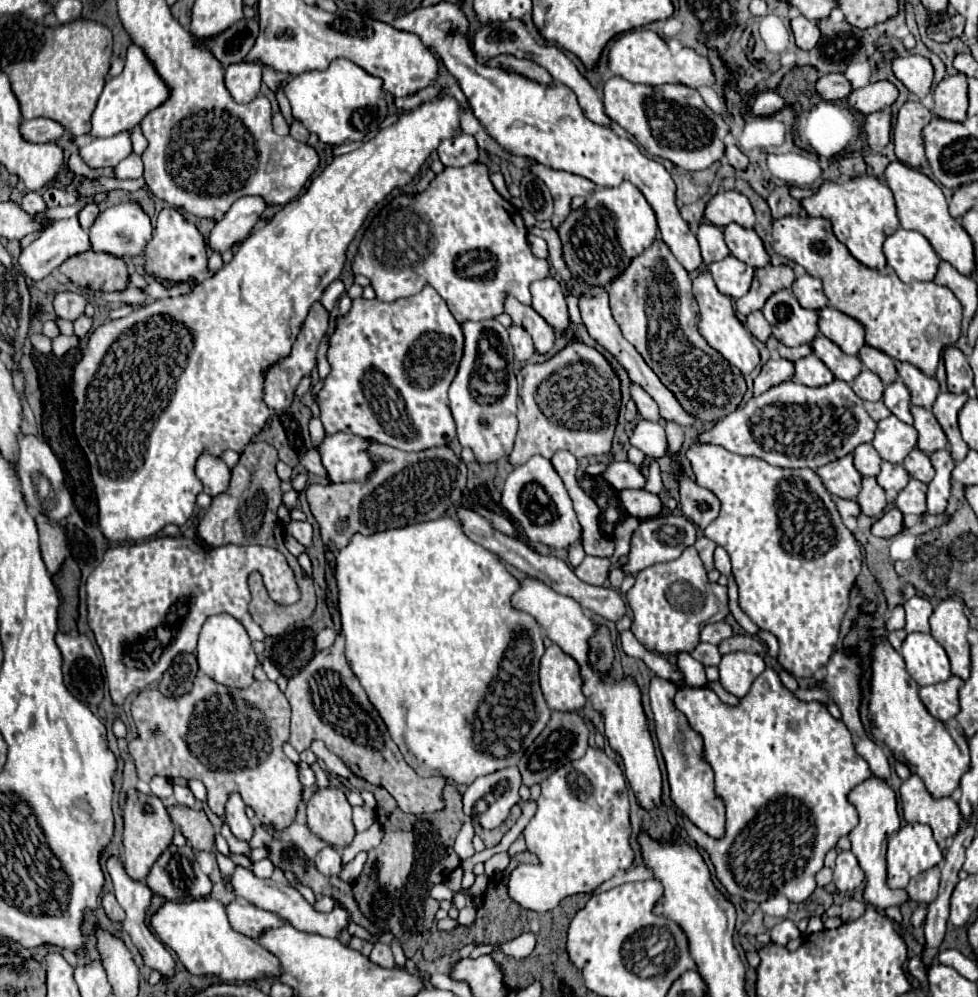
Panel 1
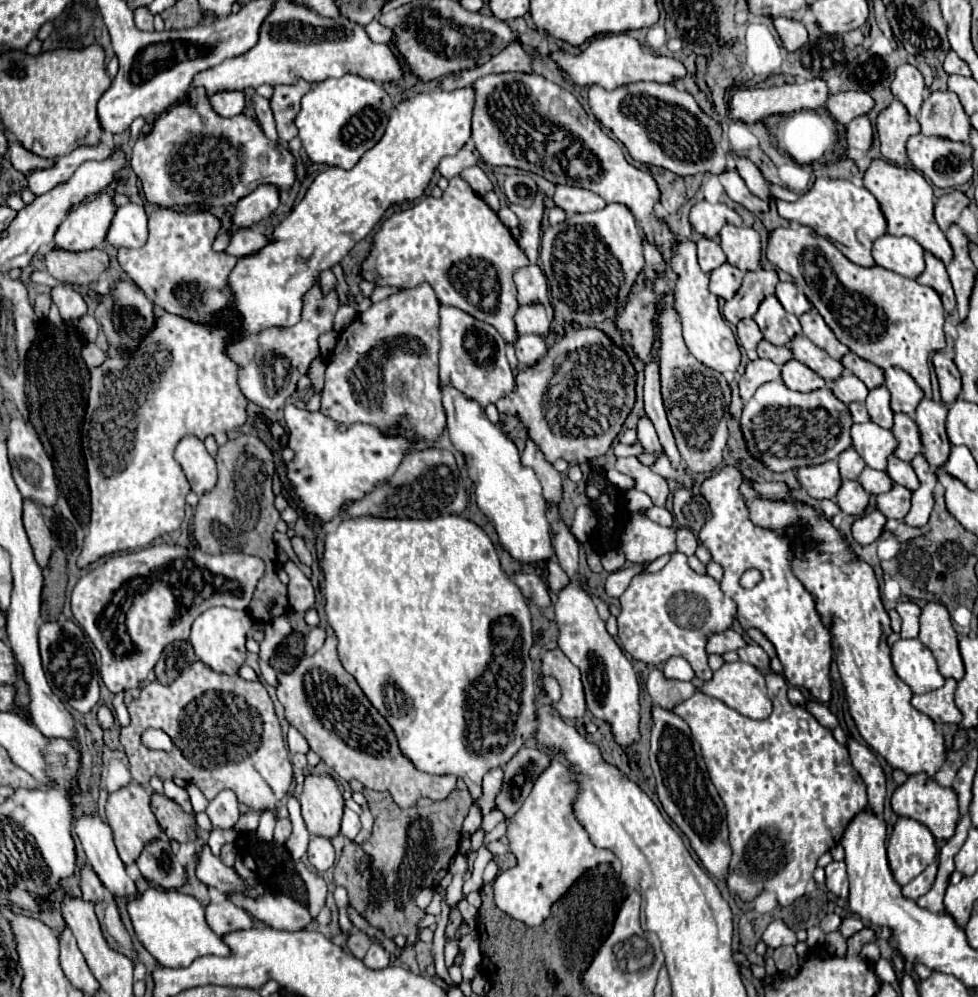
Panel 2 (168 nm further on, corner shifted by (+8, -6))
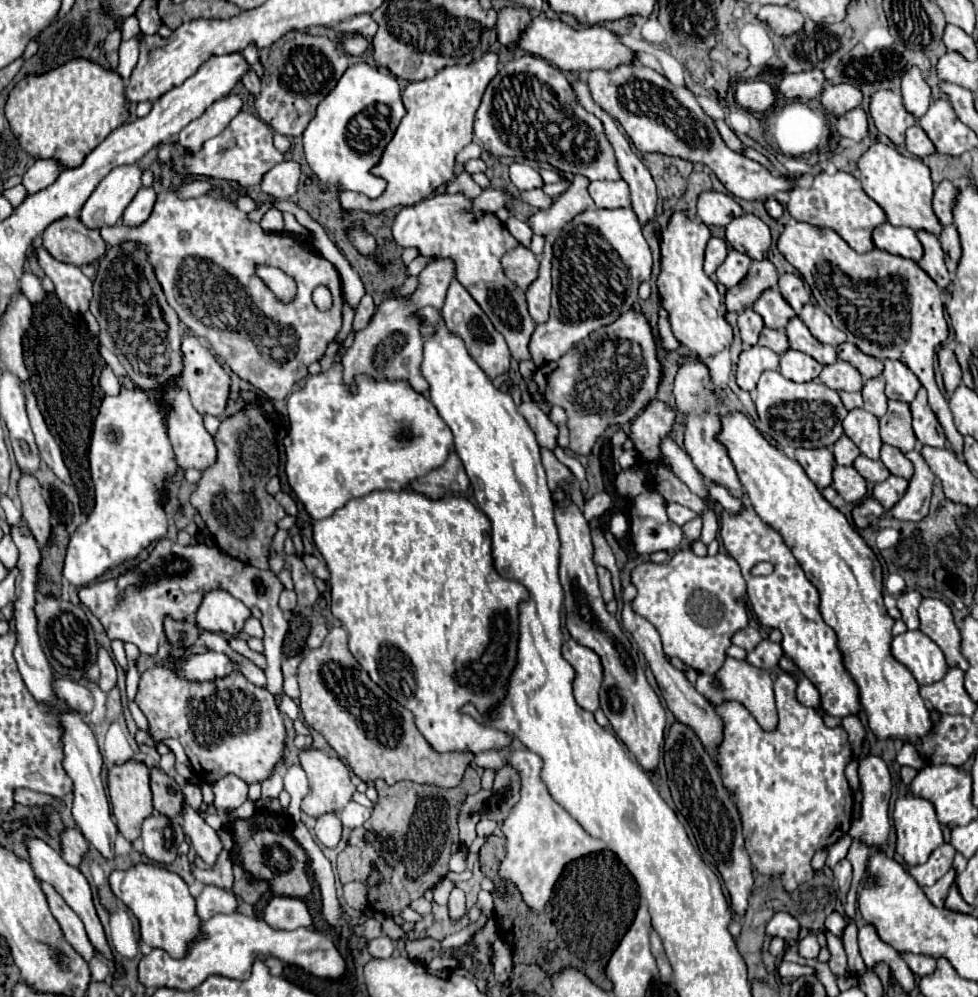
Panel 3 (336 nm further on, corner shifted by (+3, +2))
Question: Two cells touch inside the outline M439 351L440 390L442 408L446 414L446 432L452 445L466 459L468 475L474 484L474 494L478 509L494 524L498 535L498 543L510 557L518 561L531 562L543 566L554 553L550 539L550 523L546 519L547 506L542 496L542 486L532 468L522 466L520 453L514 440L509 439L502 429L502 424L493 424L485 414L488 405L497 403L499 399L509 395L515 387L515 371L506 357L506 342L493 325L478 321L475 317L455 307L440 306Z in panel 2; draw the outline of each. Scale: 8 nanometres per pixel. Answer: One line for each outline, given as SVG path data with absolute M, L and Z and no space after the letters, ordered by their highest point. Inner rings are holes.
M440 306L440 336L441 344L439 351L440 386L451 387L460 390L465 397L476 401L481 410L488 405L497 403L499 399L509 395L515 387L515 371L509 365L506 357L506 342L502 335L499 335L493 325L478 321L475 317L455 307Z
M441 387L442 408L446 414L446 432L452 445L466 459L468 475L474 484L474 494L478 509L494 524L498 535L498 543L503 550L510 554L510 557L518 561L531 562L543 566L545 561L550 560L554 553L552 541L550 539L550 523L546 519L547 506L542 496L542 486L532 468L522 466L520 453L514 440L509 439L502 429L502 424L493 424L481 410L476 401L465 397L460 390L451 387Z

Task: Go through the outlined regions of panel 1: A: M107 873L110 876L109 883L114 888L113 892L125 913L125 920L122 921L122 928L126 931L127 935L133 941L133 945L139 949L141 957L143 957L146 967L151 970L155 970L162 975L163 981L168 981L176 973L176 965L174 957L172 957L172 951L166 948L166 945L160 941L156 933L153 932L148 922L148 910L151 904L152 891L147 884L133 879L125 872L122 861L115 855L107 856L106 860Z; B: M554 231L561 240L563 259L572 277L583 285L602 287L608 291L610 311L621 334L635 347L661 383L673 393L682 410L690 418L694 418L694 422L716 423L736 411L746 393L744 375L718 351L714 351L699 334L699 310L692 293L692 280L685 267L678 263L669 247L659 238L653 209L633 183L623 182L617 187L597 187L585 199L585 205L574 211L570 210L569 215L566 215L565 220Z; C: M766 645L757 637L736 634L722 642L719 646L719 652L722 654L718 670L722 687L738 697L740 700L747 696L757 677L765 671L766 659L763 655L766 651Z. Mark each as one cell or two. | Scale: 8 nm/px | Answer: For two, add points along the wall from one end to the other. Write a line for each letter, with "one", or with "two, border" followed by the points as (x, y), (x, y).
A: one
B: two, border (658, 236), (650, 246), (624, 269), (609, 286), (608, 291)
C: two, border (762, 654), (736, 650), (722, 655)

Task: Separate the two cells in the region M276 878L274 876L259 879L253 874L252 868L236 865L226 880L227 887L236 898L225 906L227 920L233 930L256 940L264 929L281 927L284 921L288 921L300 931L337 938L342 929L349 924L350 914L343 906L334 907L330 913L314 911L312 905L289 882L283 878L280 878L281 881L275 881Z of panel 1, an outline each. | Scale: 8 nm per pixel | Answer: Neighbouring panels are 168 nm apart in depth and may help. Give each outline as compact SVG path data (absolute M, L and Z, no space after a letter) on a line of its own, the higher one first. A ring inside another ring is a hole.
M236 865L232 873L227 877L226 882L227 887L232 890L236 900L251 903L251 905L255 905L259 909L265 909L265 911L271 911L271 913L278 915L281 920L292 923L293 927L300 931L337 938L342 929L349 924L348 918L350 914L343 906L334 907L330 913L314 911L312 905L289 882L283 878L280 878L281 881L275 881L276 878L274 876L267 879L259 879L253 874L252 868Z
M239 900L227 904L225 911L233 930L253 940L258 939L264 929L277 928L284 924L284 920L275 913Z

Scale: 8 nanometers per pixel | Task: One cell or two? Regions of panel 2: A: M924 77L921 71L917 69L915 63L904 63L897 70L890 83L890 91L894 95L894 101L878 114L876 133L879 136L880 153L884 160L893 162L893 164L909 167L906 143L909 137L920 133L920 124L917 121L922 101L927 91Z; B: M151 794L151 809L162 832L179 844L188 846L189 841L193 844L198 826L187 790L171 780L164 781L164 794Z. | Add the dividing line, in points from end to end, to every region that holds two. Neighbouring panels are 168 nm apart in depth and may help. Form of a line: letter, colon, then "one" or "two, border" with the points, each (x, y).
A: two, border (894, 98), (904, 107), (915, 116)
B: two, border (164, 793), (186, 812), (193, 814)

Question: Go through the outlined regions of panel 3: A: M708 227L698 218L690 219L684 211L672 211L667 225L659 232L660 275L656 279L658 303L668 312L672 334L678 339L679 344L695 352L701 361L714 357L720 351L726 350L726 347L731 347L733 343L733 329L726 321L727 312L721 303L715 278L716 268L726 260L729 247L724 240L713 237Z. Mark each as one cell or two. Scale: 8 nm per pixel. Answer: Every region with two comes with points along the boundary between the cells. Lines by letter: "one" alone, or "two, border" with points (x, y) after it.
A: two, border (712, 237), (705, 244), (702, 268), (715, 280)

